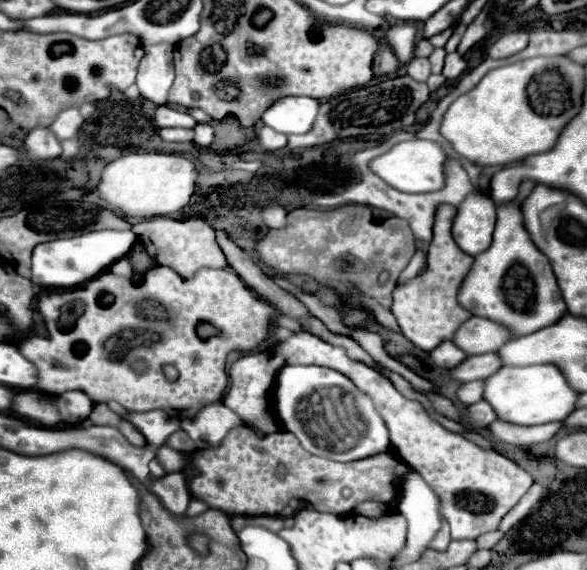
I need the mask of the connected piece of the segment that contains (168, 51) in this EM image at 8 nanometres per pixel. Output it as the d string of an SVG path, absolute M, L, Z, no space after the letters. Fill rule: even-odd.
M149 45L139 65L137 87L141 97L155 105L167 103L167 93L173 83L173 47L171 45Z

